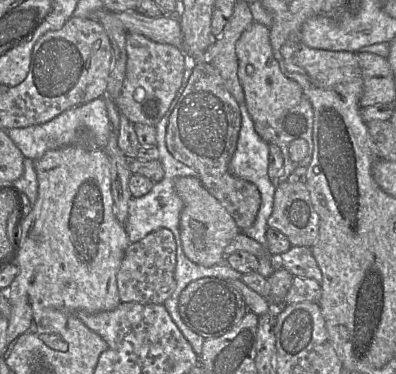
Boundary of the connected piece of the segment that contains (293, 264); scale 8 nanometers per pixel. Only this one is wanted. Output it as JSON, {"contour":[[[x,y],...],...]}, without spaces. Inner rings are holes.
{"contour":[[[291,246],[287,252],[274,257],[279,266],[289,271],[293,277],[314,279],[322,289],[322,273],[310,247]]]}

